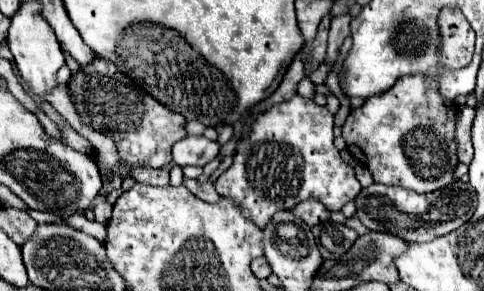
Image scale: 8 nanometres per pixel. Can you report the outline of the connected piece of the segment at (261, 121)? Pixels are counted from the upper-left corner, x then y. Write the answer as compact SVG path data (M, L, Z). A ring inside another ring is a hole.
M294 94L288 102L246 122L232 166L216 180L216 192L240 204L242 212L260 228L276 210L292 210L298 202L316 198L330 212L340 210L360 192L354 168L348 166L334 146L334 116L312 98Z

